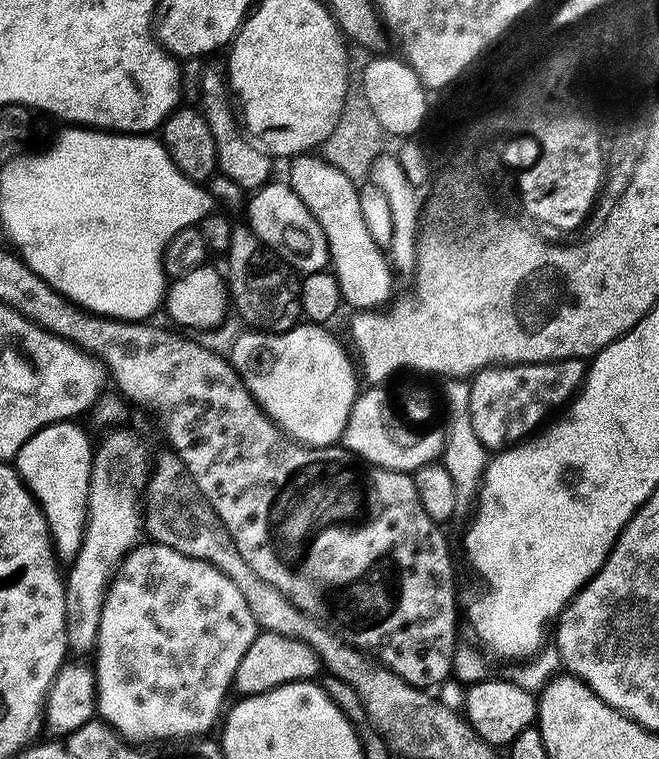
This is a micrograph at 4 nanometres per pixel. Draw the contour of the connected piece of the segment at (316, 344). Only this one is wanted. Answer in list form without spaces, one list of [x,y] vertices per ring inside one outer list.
[[[297,322],[285,332],[257,332],[244,330],[232,344],[230,359],[232,368],[242,378],[246,390],[260,404],[260,408],[280,429],[293,440],[310,448],[330,448],[341,443],[350,410],[358,395],[356,380],[358,368],[349,349],[340,345],[327,327],[311,322]]]

